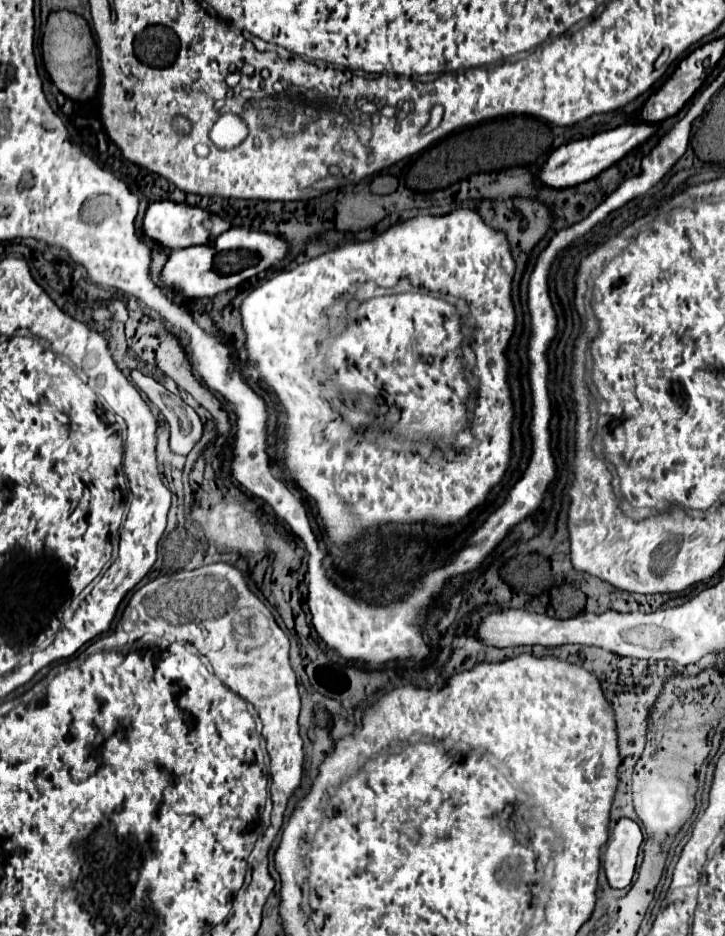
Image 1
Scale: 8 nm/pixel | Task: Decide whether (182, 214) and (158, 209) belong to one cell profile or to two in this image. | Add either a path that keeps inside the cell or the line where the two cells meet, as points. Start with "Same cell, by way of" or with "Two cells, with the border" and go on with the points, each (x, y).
Same cell, by way of (169, 217)

